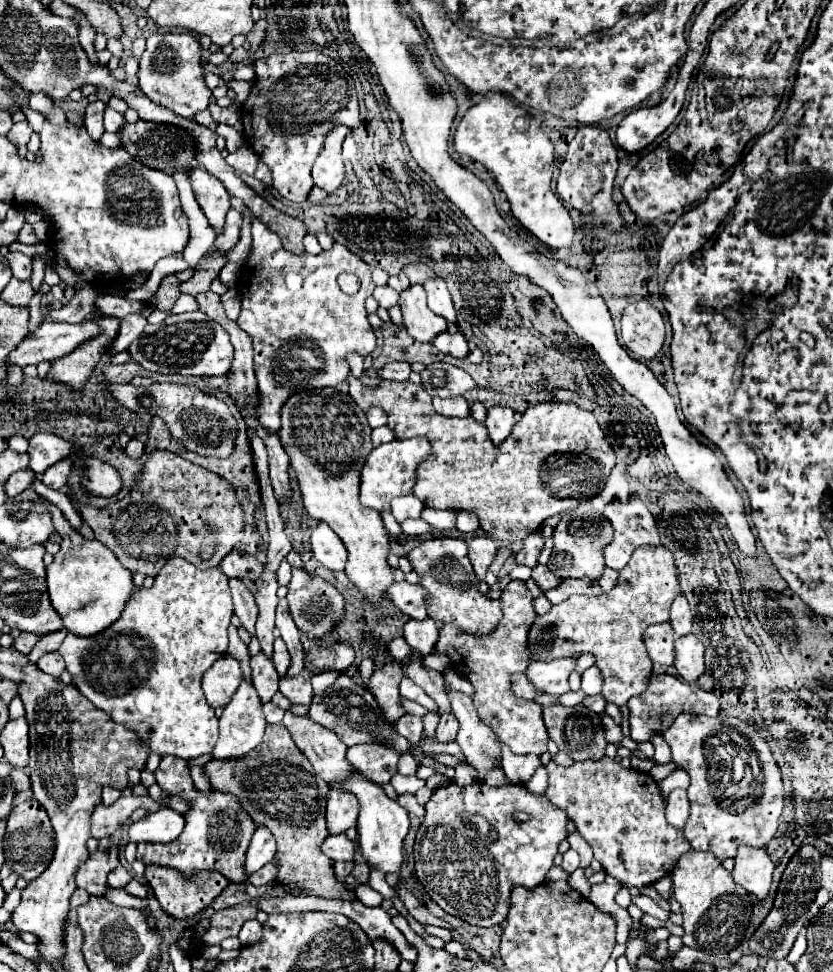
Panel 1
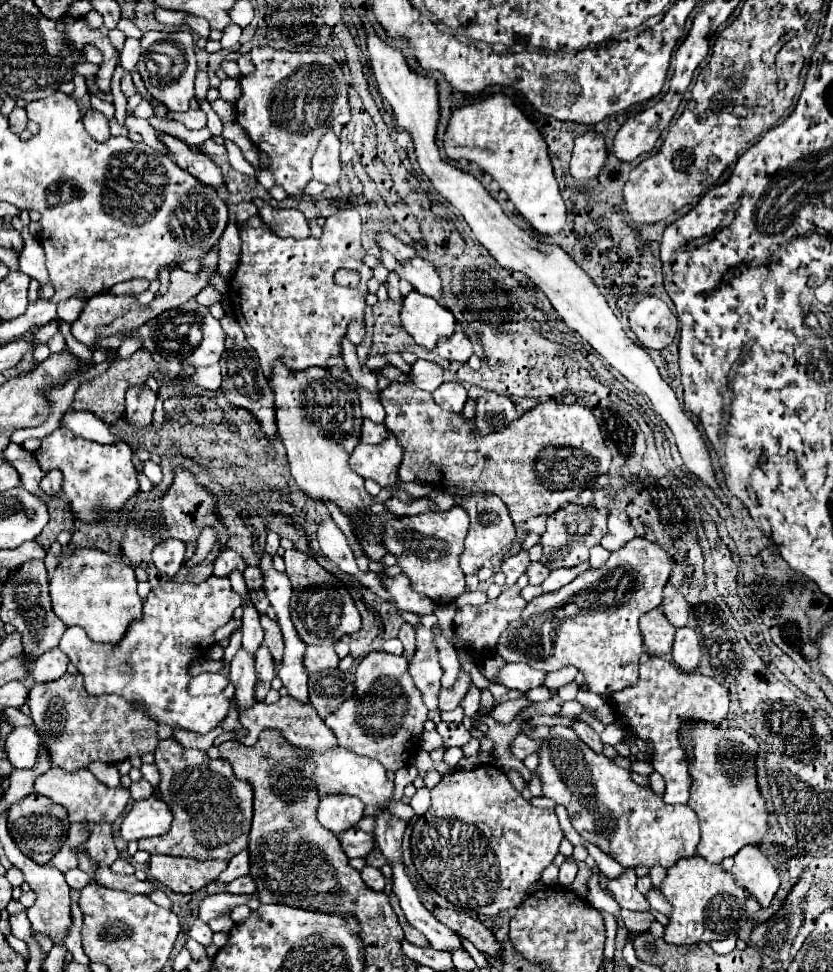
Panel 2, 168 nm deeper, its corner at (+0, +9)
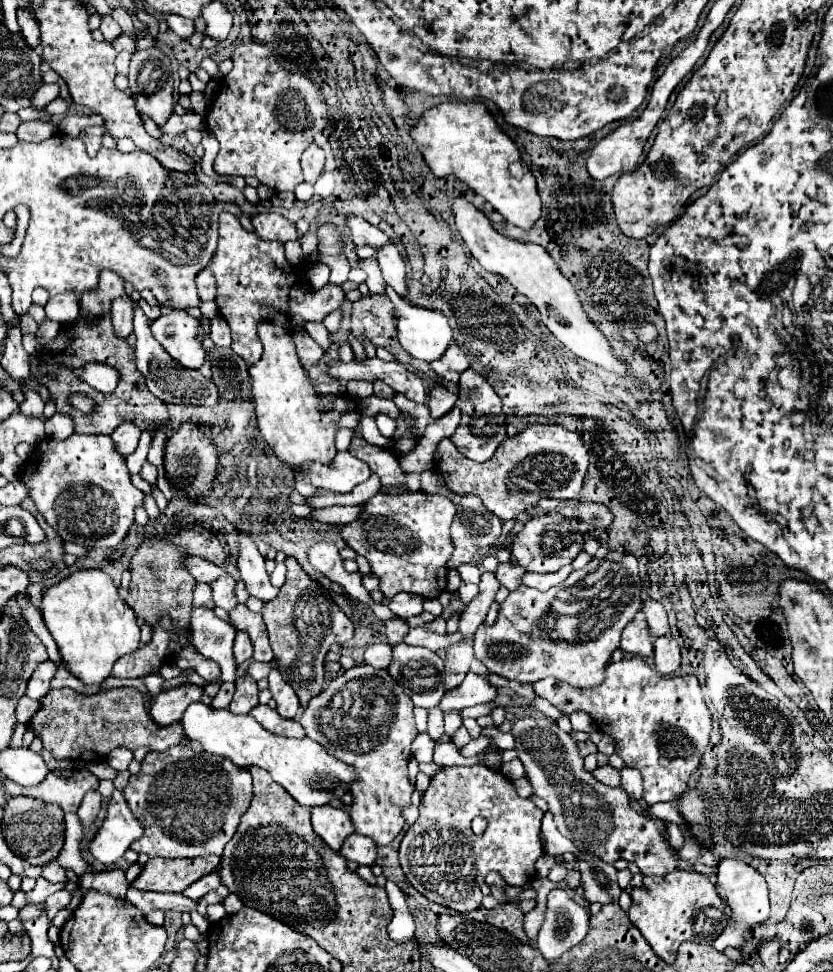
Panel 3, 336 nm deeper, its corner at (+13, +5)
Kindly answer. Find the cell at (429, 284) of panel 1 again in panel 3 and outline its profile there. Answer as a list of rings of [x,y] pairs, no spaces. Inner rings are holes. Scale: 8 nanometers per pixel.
[[[394,242],[384,244],[384,248],[378,248],[374,254],[374,260],[380,266],[382,278],[388,286],[392,286],[402,298],[406,296],[406,272],[404,272],[404,260],[398,252],[398,248],[394,246]]]

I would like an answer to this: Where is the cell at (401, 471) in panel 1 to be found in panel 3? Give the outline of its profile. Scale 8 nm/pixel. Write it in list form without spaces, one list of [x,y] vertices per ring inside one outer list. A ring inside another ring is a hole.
[[[338,452],[330,466],[312,462],[312,464],[304,464],[304,468],[298,468],[296,472],[306,476],[312,486],[330,492],[340,492],[340,494],[350,492],[354,486],[370,478],[368,464],[354,458],[350,452]]]

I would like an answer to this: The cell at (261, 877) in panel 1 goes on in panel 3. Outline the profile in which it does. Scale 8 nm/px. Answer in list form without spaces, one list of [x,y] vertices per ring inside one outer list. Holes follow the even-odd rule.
[[[220,884],[220,888],[216,888],[216,890],[208,892],[208,896],[204,896],[204,898],[200,898],[200,900],[198,900],[198,912],[200,912],[202,916],[206,917],[207,905],[220,904],[228,894],[230,894],[230,892],[228,892],[228,888],[226,888],[224,884]]]

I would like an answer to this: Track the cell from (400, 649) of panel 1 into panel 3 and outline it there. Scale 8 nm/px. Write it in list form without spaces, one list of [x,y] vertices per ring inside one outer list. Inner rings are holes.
[[[372,644],[364,654],[364,662],[372,668],[388,668],[392,662],[392,646],[390,644]]]

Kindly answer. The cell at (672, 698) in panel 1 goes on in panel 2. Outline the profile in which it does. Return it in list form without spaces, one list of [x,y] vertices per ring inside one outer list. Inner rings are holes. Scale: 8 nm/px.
[[[651,656],[647,662],[643,662],[639,666],[639,682],[631,688],[627,688],[627,710],[629,712],[641,712],[641,714],[629,714],[629,722],[631,724],[637,724],[643,722],[643,736],[639,736],[641,740],[651,740],[655,744],[655,772],[659,772],[665,782],[667,782],[667,788],[665,788],[665,794],[663,794],[663,800],[667,804],[687,804],[689,800],[689,772],[687,772],[687,760],[685,760],[685,750],[681,748],[679,740],[677,740],[677,732],[679,732],[679,722],[681,720],[709,720],[709,722],[715,722],[719,724],[725,716],[727,716],[727,708],[729,704],[729,696],[727,696],[727,690],[717,684],[713,678],[709,676],[703,676],[703,674],[697,674],[697,672],[681,672],[677,666],[673,666],[671,662],[667,662],[665,658],[659,658],[659,656]]]

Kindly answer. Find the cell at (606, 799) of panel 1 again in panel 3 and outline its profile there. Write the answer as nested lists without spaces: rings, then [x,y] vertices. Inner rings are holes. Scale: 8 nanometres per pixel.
[[[516,718],[512,722],[512,736],[534,794],[548,802],[558,830],[570,838],[578,850],[594,852],[608,864],[614,864],[620,858],[626,862],[636,862],[642,874],[666,876],[676,870],[678,854],[660,836],[660,832],[666,830],[664,822],[638,814],[630,808],[630,800],[622,788],[604,786],[590,772],[586,772],[582,768],[584,760],[576,742],[552,724],[550,718]]]

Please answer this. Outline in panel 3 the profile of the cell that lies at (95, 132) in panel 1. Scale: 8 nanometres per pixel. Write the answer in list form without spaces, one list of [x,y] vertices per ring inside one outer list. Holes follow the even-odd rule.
[[[90,126],[90,128],[80,132],[78,138],[86,144],[88,156],[96,156],[98,154],[98,150],[102,148],[102,136],[104,136],[104,128],[102,126]]]

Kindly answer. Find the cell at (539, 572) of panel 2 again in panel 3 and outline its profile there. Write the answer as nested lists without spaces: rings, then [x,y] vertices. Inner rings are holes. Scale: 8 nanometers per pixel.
[[[498,564],[494,576],[498,578],[498,582],[502,586],[506,586],[508,590],[516,590],[520,586],[520,580],[524,576],[524,568],[514,566],[514,564]]]

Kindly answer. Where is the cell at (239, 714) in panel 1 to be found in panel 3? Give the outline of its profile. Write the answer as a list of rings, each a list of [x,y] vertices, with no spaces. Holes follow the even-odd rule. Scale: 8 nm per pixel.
[[[208,608],[192,610],[192,644],[204,656],[212,658],[222,668],[222,680],[236,680],[236,662],[232,654],[232,644],[236,636],[236,628],[230,622],[220,620]]]

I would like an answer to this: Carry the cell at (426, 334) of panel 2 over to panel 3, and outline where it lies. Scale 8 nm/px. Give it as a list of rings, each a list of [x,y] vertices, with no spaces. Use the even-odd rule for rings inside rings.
[[[386,288],[386,294],[400,310],[398,338],[402,348],[424,362],[440,360],[452,342],[452,328],[448,326],[446,316],[438,310],[408,304],[392,288]]]

